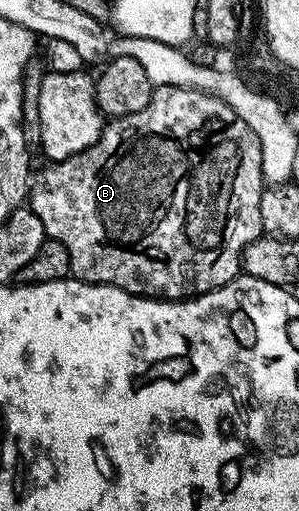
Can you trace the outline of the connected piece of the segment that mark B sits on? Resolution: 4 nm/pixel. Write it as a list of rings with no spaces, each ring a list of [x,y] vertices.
[[[169,85],[154,87],[151,102],[143,106],[143,110],[110,119],[102,127],[99,139],[90,148],[66,160],[49,162],[44,166],[46,168],[38,176],[36,173],[32,177],[31,187],[27,193],[28,207],[32,208],[39,222],[43,222],[46,237],[67,246],[67,254],[71,258],[70,273],[87,284],[110,284],[116,288],[124,288],[132,296],[147,296],[159,300],[179,301],[196,298],[202,292],[214,292],[216,288],[230,284],[242,275],[242,252],[263,232],[259,214],[259,202],[263,191],[259,138],[251,130],[251,126],[237,118],[227,102],[210,92]]]

